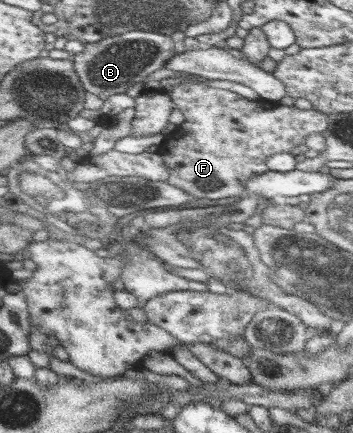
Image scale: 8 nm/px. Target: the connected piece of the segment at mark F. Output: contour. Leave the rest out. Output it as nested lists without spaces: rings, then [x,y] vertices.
[[[186,79],[174,88],[169,88],[167,95],[175,108],[180,110],[184,121],[171,135],[164,136],[157,151],[168,171],[165,183],[186,191],[196,199],[242,199],[243,184],[250,177],[268,170],[265,165],[266,158],[274,153],[289,152],[292,147],[303,143],[306,135],[321,134],[327,127],[327,113],[322,114],[313,108],[302,111],[294,106],[281,106],[261,99],[246,100],[230,91],[192,83]]]

